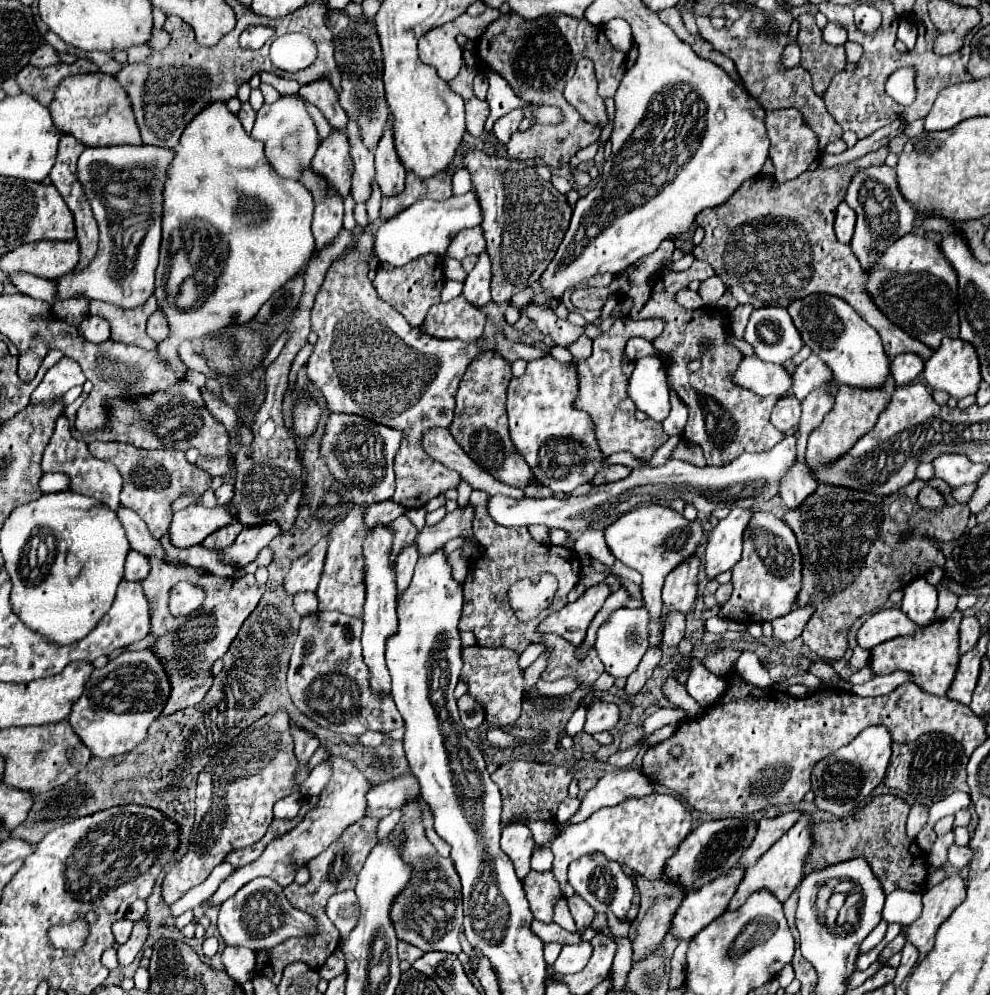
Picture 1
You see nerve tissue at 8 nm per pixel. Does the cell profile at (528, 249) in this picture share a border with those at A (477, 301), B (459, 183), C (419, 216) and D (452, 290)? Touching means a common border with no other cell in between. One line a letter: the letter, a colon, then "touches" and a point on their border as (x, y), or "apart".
A: touches (490, 273)
B: touches (470, 177)
C: touches (479, 206)
D: apart

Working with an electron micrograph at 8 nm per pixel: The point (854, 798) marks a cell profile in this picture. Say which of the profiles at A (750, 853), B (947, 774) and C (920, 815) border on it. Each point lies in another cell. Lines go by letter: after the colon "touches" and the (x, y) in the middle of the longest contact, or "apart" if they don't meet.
A: apart
B: touches (888, 762)
C: apart

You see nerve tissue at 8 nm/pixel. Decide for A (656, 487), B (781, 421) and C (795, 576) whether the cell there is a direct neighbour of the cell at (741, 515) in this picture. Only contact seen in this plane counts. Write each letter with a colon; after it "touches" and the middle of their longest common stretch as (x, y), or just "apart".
A: touches (741, 507)
B: apart
C: touches (742, 541)

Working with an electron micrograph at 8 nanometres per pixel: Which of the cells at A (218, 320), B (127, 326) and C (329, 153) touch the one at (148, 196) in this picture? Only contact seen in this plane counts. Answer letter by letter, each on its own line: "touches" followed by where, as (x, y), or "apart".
A: touches (161, 221)
B: touches (121, 306)
C: apart

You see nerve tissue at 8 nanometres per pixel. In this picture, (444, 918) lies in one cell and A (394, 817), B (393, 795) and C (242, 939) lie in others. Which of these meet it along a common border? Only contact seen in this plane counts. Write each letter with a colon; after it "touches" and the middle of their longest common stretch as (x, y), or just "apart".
A: touches (396, 823)
B: touches (408, 798)
C: apart

